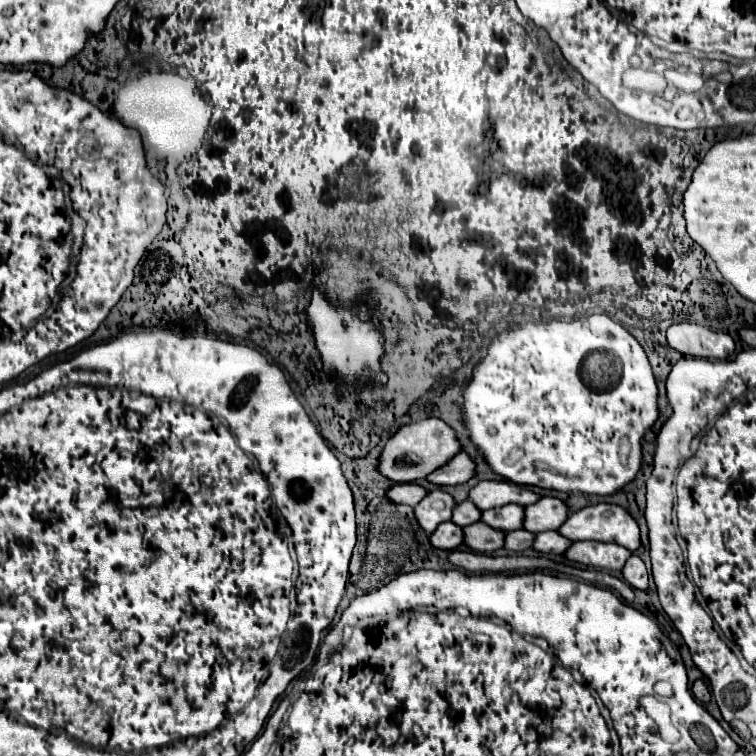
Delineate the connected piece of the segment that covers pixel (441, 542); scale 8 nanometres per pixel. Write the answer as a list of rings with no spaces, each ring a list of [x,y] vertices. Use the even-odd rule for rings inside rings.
[[[442,522],[432,534],[430,544],[438,550],[454,550],[462,546],[462,530],[452,522]]]

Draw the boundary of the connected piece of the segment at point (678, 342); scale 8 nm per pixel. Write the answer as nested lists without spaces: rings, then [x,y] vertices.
[[[672,324],[666,330],[668,346],[684,356],[726,360],[734,356],[734,340],[724,332],[708,330],[700,324]]]

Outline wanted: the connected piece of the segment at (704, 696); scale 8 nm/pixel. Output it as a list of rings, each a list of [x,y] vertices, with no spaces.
[[[696,680],[692,684],[692,692],[694,692],[694,696],[696,696],[698,702],[702,702],[702,704],[708,704],[710,702],[710,692],[708,692],[704,680]]]

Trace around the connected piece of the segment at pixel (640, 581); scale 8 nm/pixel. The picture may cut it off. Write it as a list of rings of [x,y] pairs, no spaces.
[[[630,556],[622,568],[622,576],[624,580],[638,590],[646,590],[648,588],[648,572],[644,562],[638,556]]]

